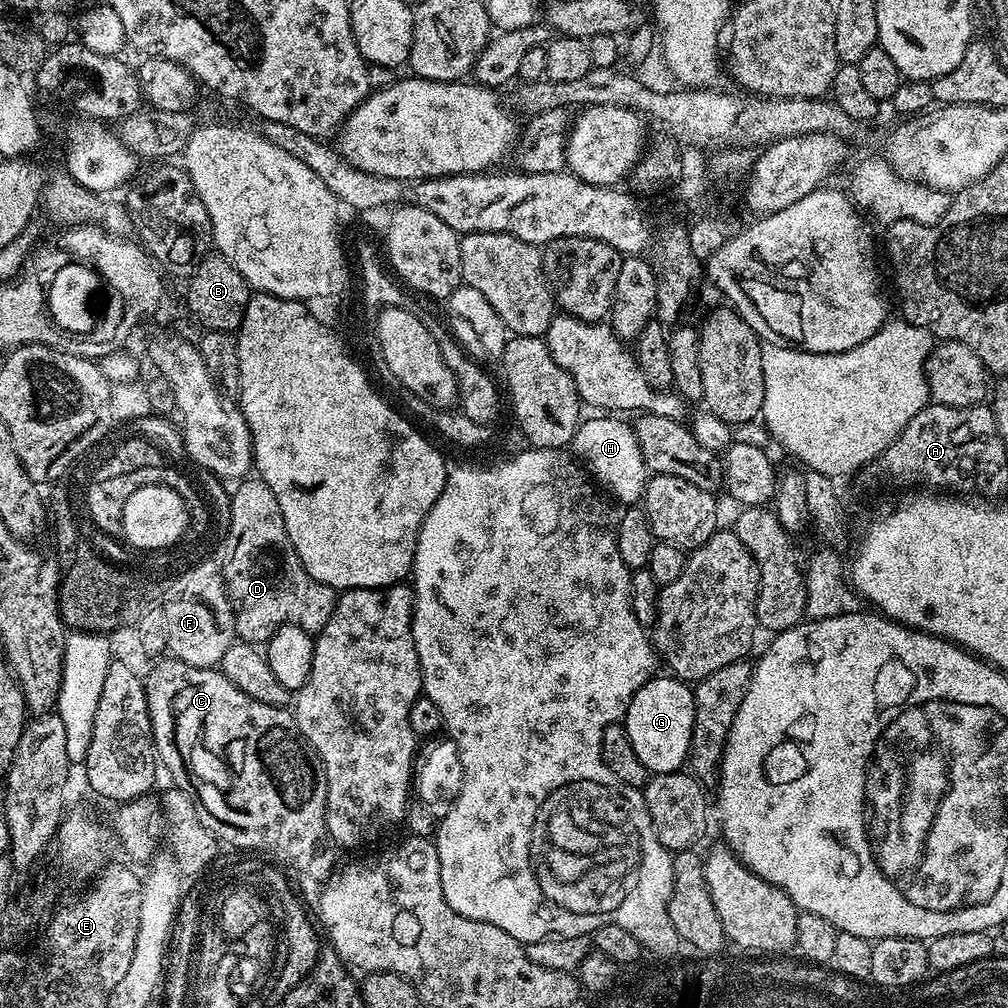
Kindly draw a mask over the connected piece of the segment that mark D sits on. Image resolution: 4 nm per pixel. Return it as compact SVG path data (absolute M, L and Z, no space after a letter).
M247 478L242 485L234 488L231 502L228 535L222 543L222 588L227 603L230 608L232 604L232 612L236 615L235 635L245 644L264 646L283 624L302 626L302 630L313 634L322 631L326 622L330 622L330 614L336 605L337 589L318 582L302 566L286 534L286 522L282 522L282 510L278 510L278 498L274 498L274 490L270 490L264 480Z

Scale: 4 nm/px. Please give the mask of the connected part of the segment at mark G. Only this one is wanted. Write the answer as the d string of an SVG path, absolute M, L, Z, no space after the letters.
M657 674L632 695L622 723L630 738L630 746L634 746L642 766L655 774L678 772L689 763L695 717L696 698L693 689L671 674Z

